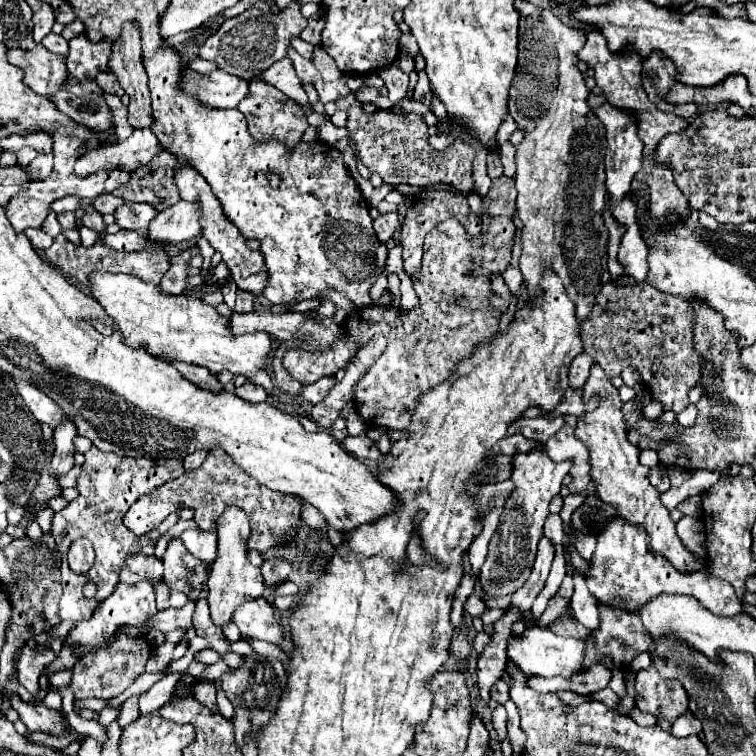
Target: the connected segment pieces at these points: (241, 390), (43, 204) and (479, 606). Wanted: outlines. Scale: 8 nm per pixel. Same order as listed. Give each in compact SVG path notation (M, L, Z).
M245 381L241 387L237 387L235 393L237 393L241 399L249 401L249 403L261 403L261 401L267 399L265 389L263 389L263 387L257 387L257 385L249 383L249 381Z
M77 125L73 135L60 128L54 133L52 138L54 166L51 175L47 179L43 179L43 181L33 181L27 187L23 187L15 197L11 197L11 201L7 205L7 219L11 221L15 231L25 231L27 227L41 227L43 219L51 211L49 205L55 199L61 199L65 195L77 195L77 197L83 197L83 199L95 199L97 195L101 195L105 191L105 179L107 179L109 173L95 173L95 177L87 177L87 179L79 179L73 173L73 163L83 154L83 151L93 149L93 147L99 145L97 137L89 129L85 129L83 125Z
M475 593L465 601L465 611L467 611L467 615L471 615L471 617L481 617L483 613L485 613L485 603L481 601L481 597L477 597Z

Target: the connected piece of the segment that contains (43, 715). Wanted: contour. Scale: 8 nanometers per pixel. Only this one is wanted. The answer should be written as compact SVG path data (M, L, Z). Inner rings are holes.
M19 695L9 697L9 705L19 713L19 719L25 723L29 731L41 731L41 733L53 733L57 737L65 737L69 731L67 723L63 723L63 717L55 711L45 707L43 703L25 703Z

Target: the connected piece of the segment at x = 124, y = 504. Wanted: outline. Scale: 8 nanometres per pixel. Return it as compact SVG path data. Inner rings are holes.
M91 447L85 453L85 463L81 465L81 475L77 479L77 491L79 497L73 499L71 503L67 503L67 507L63 507L61 511L55 513L53 517L53 537L57 543L57 551L61 553L63 565L67 563L67 549L69 545L79 539L79 537L87 537L97 553L95 565L91 567L89 573L79 575L73 573L67 565L67 573L65 573L65 589L63 589L63 597L59 601L59 615L61 619L89 619L91 613L95 611L95 607L99 605L99 601L107 599L119 579L119 571L123 561L127 559L127 555L133 549L139 549L147 555L151 555L153 543L151 537L135 537L125 525L123 525L123 517L127 513L127 509L141 497L151 493L153 489L161 487L163 483L179 477L183 473L183 461L181 459L131 459L131 457L121 457L121 455L111 455L111 453L103 453L95 447ZM93 581L99 591L95 597L87 599L83 597L83 585Z

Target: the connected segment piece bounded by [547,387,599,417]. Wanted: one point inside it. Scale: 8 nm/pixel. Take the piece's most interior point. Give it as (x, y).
(572, 403)

